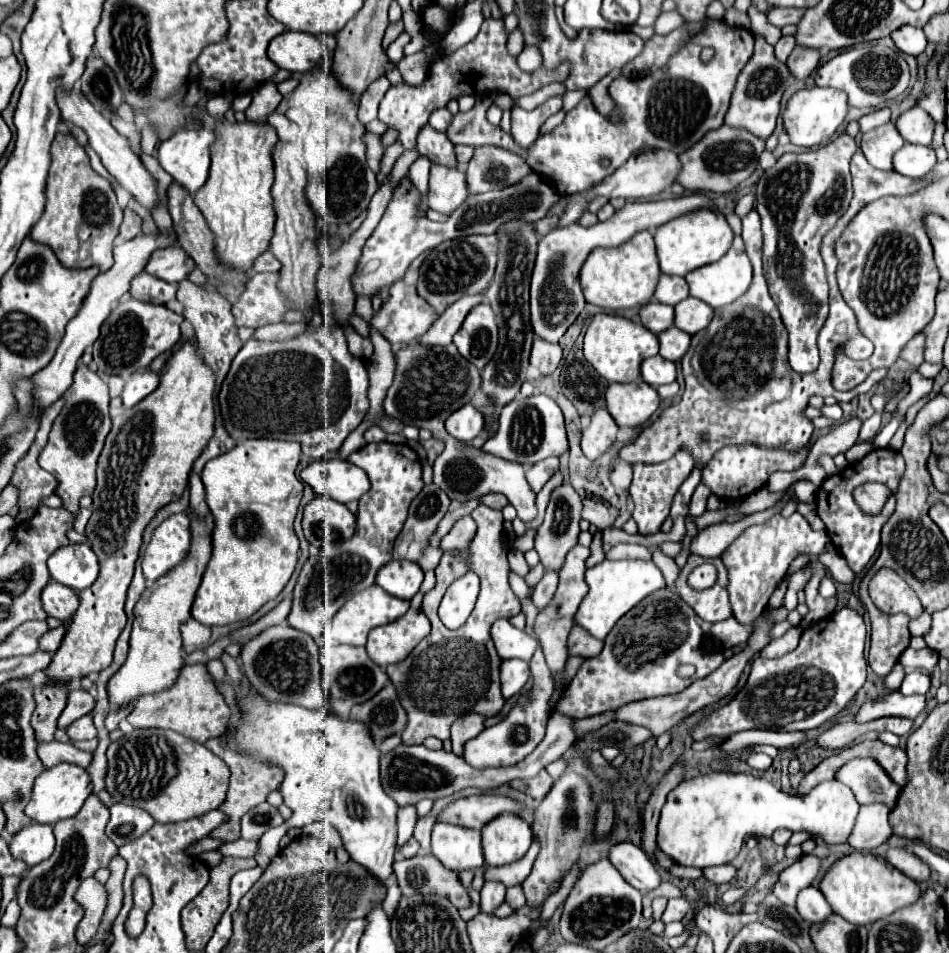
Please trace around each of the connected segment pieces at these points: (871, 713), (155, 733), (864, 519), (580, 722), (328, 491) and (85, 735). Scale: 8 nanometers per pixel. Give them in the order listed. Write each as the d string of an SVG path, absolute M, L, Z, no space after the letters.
M896 690L896 694L882 694L872 702L864 702L856 712L854 722L870 722L884 716L916 720L916 716L924 710L924 700L924 696L904 696L900 690Z
M134 730L110 742L106 790L116 802L144 808L160 824L184 822L216 810L228 790L230 770L206 746L172 730Z
M884 448L884 450L872 450L860 462L854 462L854 464L850 464L841 473L827 478L818 490L816 502L818 516L826 524L830 542L846 558L848 566L856 574L860 574L868 566L868 562L872 560L872 556L874 556L874 552L876 552L876 548L880 544L880 530L888 522L888 518L892 516L892 510L896 508L896 496L892 494L888 498L888 502L886 502L886 506L882 508L880 514L868 516L868 514L864 514L856 506L856 502L852 498L852 490L856 486L864 484L864 482L882 482L892 492L896 492L902 474L904 474L904 458L900 456L900 452L894 452L894 450L888 450L888 448Z
M609 710L589 718L574 719L572 727L576 728L576 734L578 734L578 736L582 736L582 734L586 734L586 732L599 730L602 726L613 720L614 712Z
M324 458L324 460L310 462L300 472L300 478L316 494L330 496L332 500L342 502L342 504L358 500L370 488L370 480L366 472L348 460Z
M86 714L84 718L72 722L72 726L68 726L66 732L74 742L76 740L90 740L90 738L94 738L98 734L96 728L94 728L94 722L92 722L92 714Z

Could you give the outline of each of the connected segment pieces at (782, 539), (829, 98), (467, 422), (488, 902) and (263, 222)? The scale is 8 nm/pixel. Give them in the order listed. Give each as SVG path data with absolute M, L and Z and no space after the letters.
M776 514L764 524L746 528L722 556L728 568L728 594L734 618L744 624L754 622L764 610L776 584L784 578L784 572L788 570L796 554L804 552L810 556L818 556L820 552L824 552L826 542L826 532L812 530L806 518L800 514L792 514L790 518L782 518L780 514Z
M814 86L814 88L798 90L788 100L786 110L782 114L782 122L784 122L784 130L790 136L792 144L804 146L804 148L816 148L820 144L824 144L838 130L838 126L844 122L846 114L848 114L848 98L844 92Z
M466 404L466 408L458 408L446 420L446 432L460 442L470 442L482 432L482 428L484 416L472 404Z
M484 882L484 888L480 890L482 912L492 914L492 910L504 902L504 894L506 886L500 886L500 882Z
M214 122L216 142L212 144L212 166L210 176L202 190L194 194L196 206L204 214L208 228L216 236L218 258L240 270L248 272L254 260L268 250L274 234L276 212L272 206L270 188L274 182L272 150L278 142L276 130L268 124L258 122Z

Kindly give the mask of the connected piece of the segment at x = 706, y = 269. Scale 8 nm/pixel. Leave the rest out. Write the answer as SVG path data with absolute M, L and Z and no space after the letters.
M735 236L732 248L728 250L728 254L724 258L720 258L720 262L712 262L712 266L702 266L700 270L694 270L692 274L686 274L684 278L690 286L690 296L694 296L698 300L704 300L712 308L726 306L726 304L734 302L736 298L740 298L752 282L752 264L746 256L742 237Z

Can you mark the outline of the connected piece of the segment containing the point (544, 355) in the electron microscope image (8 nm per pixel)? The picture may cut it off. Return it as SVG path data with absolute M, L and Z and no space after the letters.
M536 338L532 352L530 352L530 364L540 370L540 374L552 374L562 360L562 348L560 344L550 344L546 340Z

